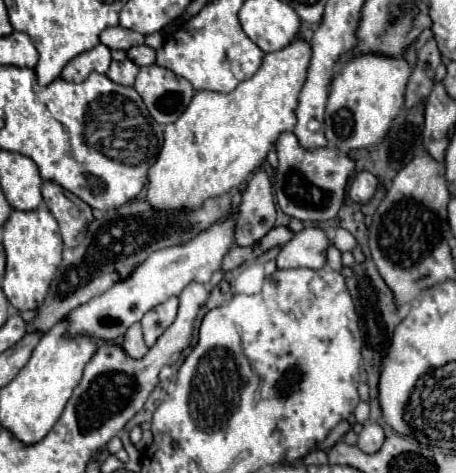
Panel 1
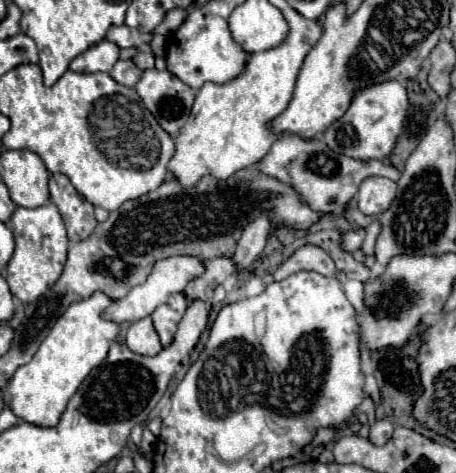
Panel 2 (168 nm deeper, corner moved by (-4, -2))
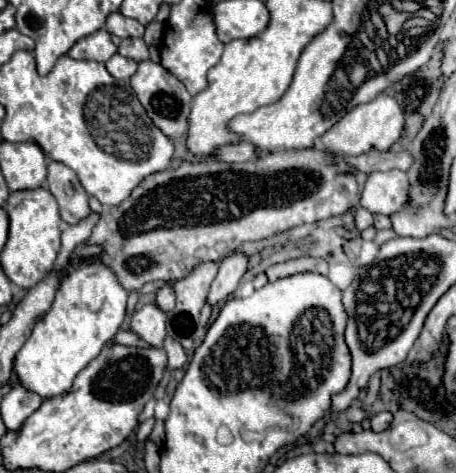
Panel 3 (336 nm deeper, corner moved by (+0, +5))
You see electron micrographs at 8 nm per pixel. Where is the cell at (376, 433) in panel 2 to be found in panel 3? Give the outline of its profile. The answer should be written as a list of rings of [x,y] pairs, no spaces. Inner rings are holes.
[[[379,412],[379,414],[375,414],[375,416],[371,418],[371,428],[373,428],[373,432],[383,432],[383,430],[387,430],[389,424],[391,424],[391,420],[393,420],[391,412]]]

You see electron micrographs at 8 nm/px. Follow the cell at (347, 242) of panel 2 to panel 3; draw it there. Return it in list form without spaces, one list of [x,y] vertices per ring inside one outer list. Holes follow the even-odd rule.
[[[357,208],[357,216],[355,216],[355,222],[357,222],[357,228],[359,230],[365,230],[373,224],[373,214],[365,208]]]

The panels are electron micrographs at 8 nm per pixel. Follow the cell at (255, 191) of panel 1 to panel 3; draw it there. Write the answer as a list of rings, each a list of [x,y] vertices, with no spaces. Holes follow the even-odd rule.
[[[233,254],[225,260],[221,260],[219,264],[219,272],[211,284],[209,296],[207,296],[207,304],[215,306],[219,302],[223,302],[227,296],[231,296],[241,280],[241,276],[247,270],[247,258],[243,254]]]

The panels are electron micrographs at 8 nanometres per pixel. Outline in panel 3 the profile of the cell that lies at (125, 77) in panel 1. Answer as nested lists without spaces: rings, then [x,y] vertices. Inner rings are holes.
[[[121,54],[111,56],[111,58],[105,62],[105,66],[107,66],[109,74],[111,74],[113,78],[117,78],[117,80],[129,80],[129,78],[135,74],[135,70],[137,70],[137,62],[135,62],[135,60],[129,60],[129,58],[121,56]]]

